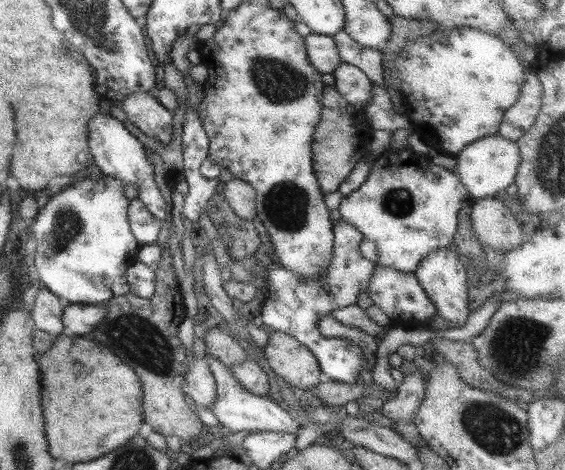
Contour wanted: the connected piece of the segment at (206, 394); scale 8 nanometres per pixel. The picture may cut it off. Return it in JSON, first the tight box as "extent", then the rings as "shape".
{"extent":[181,356,217,408],"shape":[[[206,356],[193,358],[193,363],[186,365],[187,374],[183,378],[181,391],[193,399],[199,407],[211,408],[217,400],[216,380],[214,379]]]}

